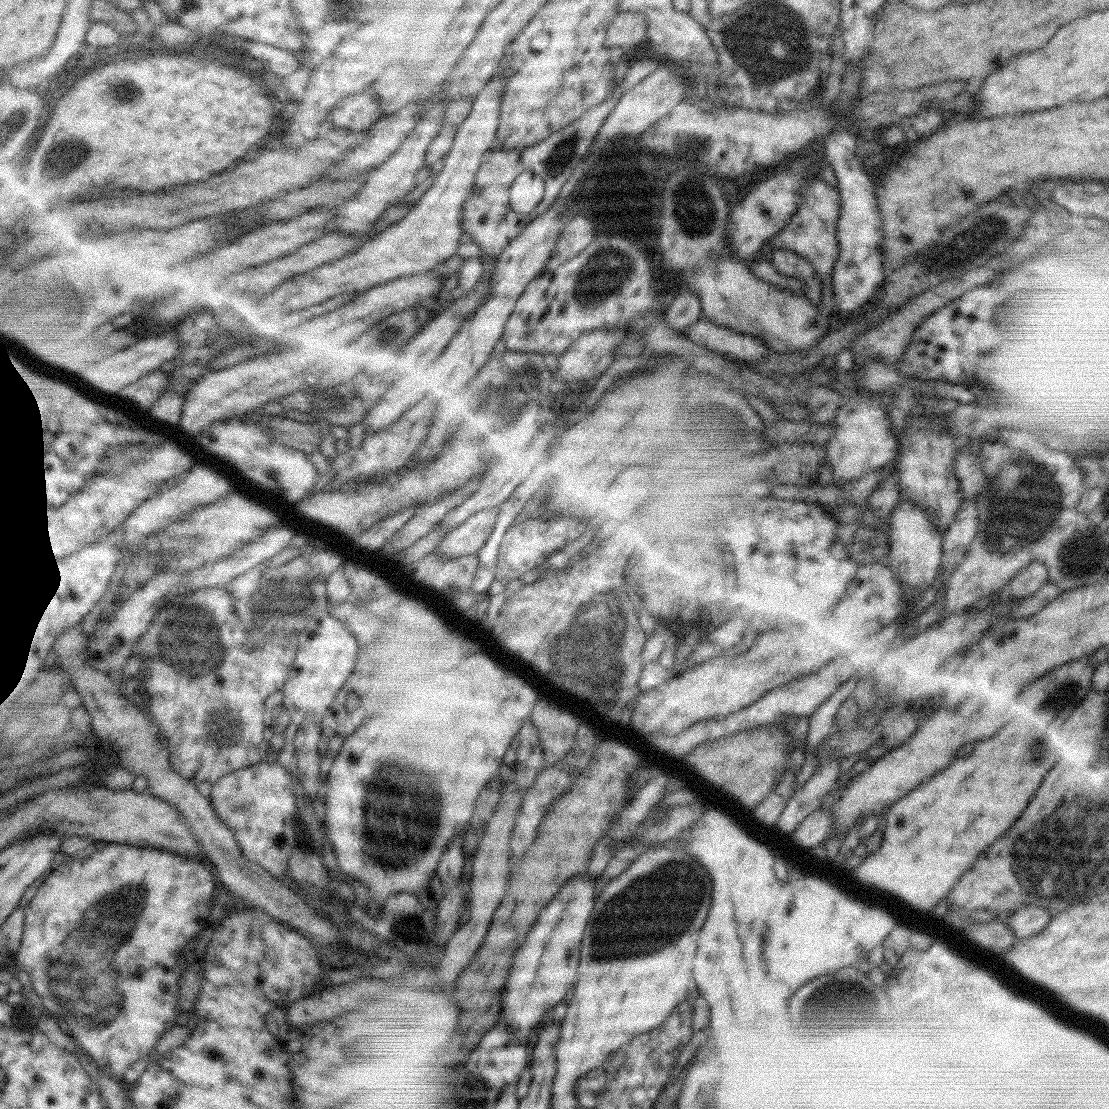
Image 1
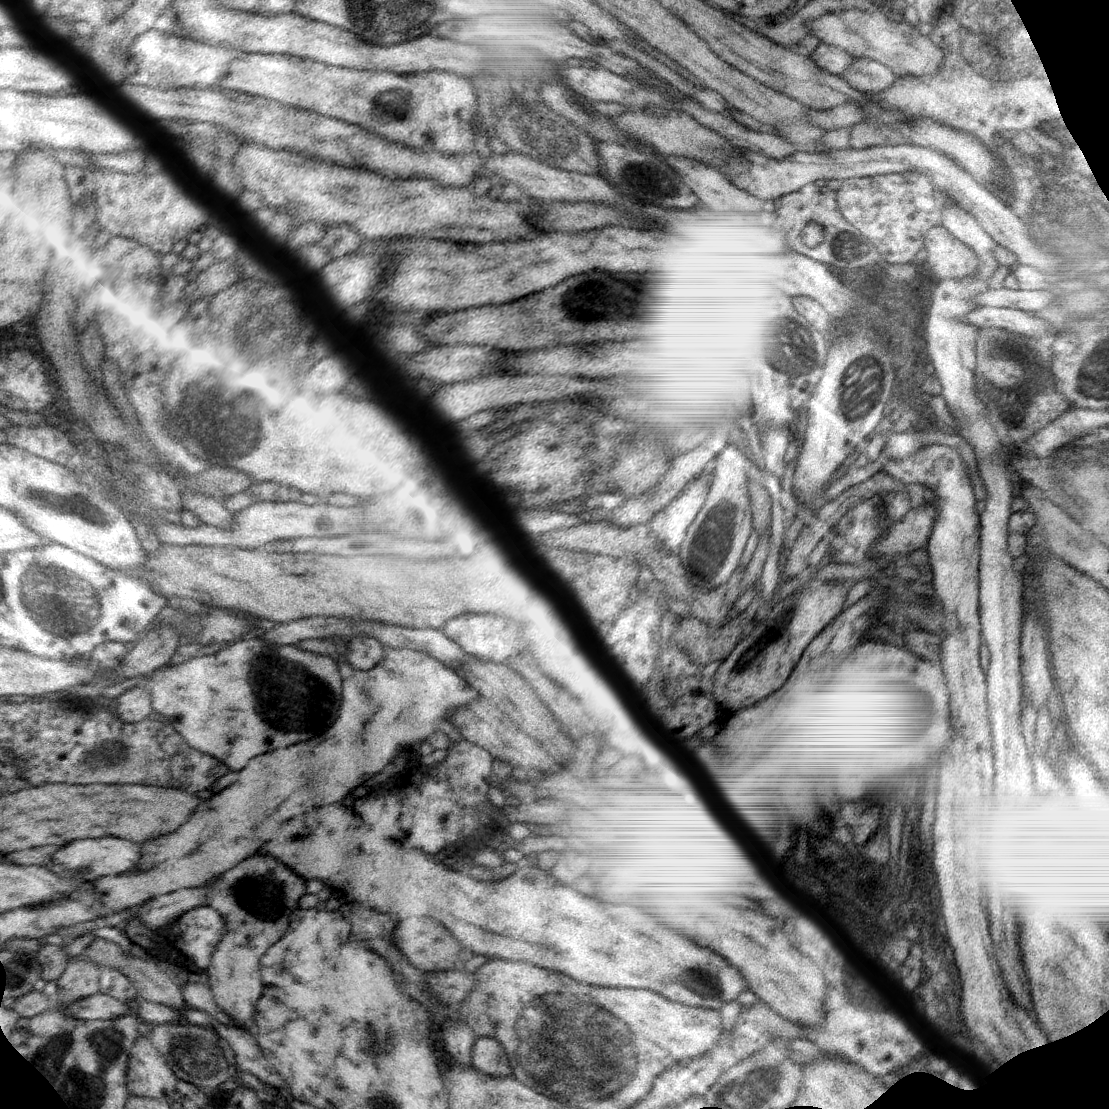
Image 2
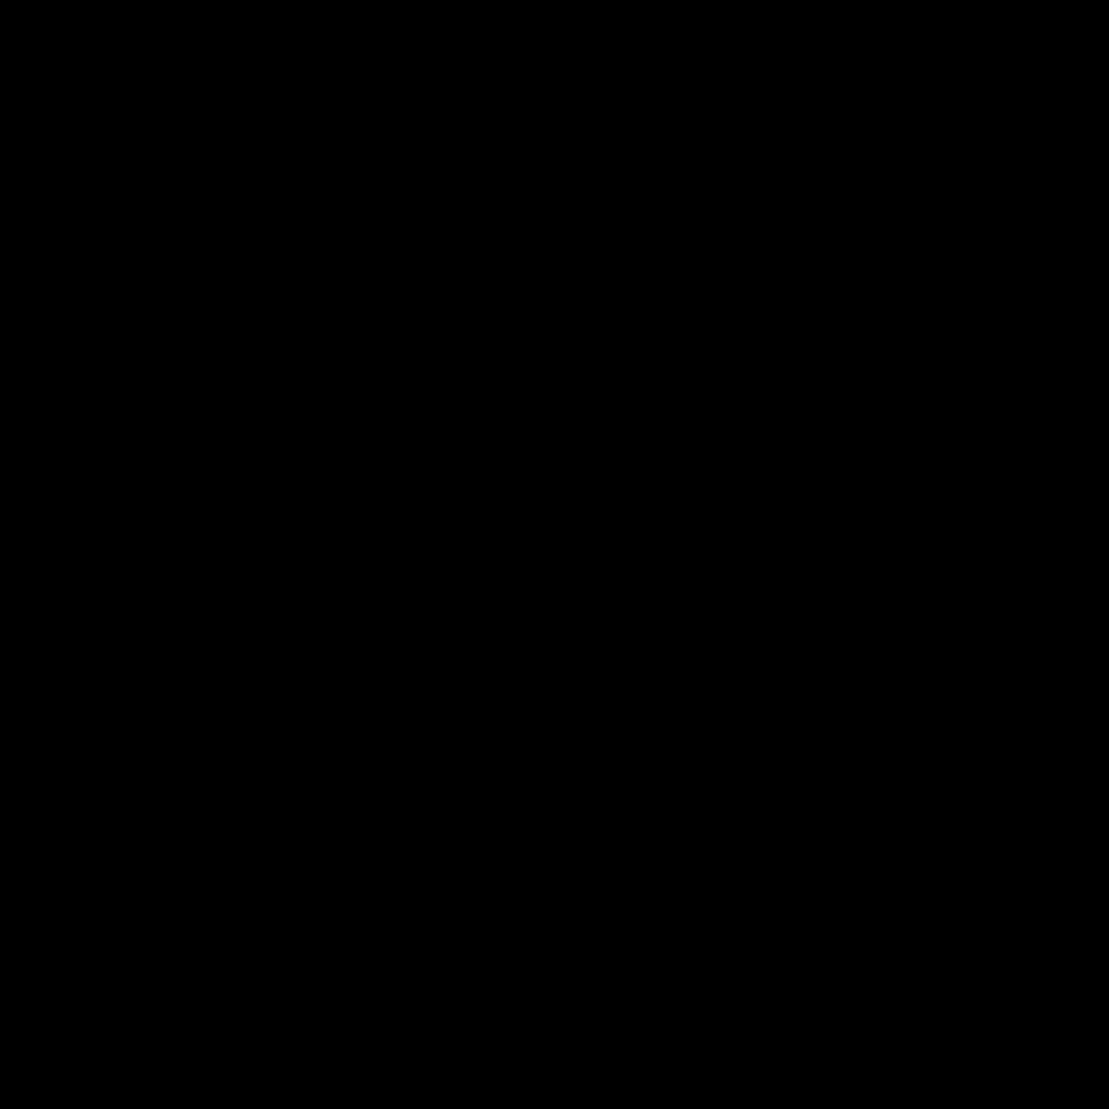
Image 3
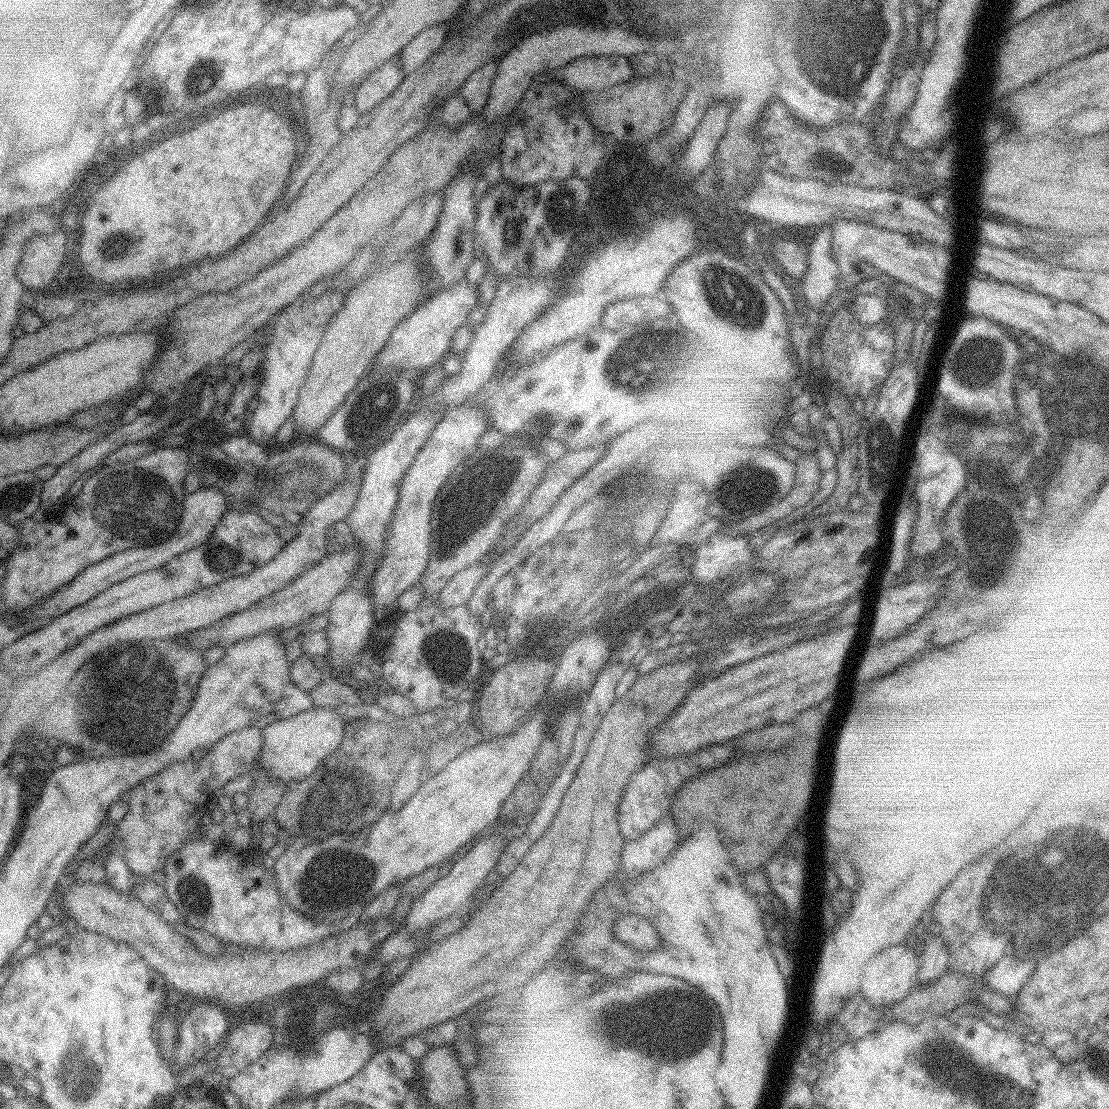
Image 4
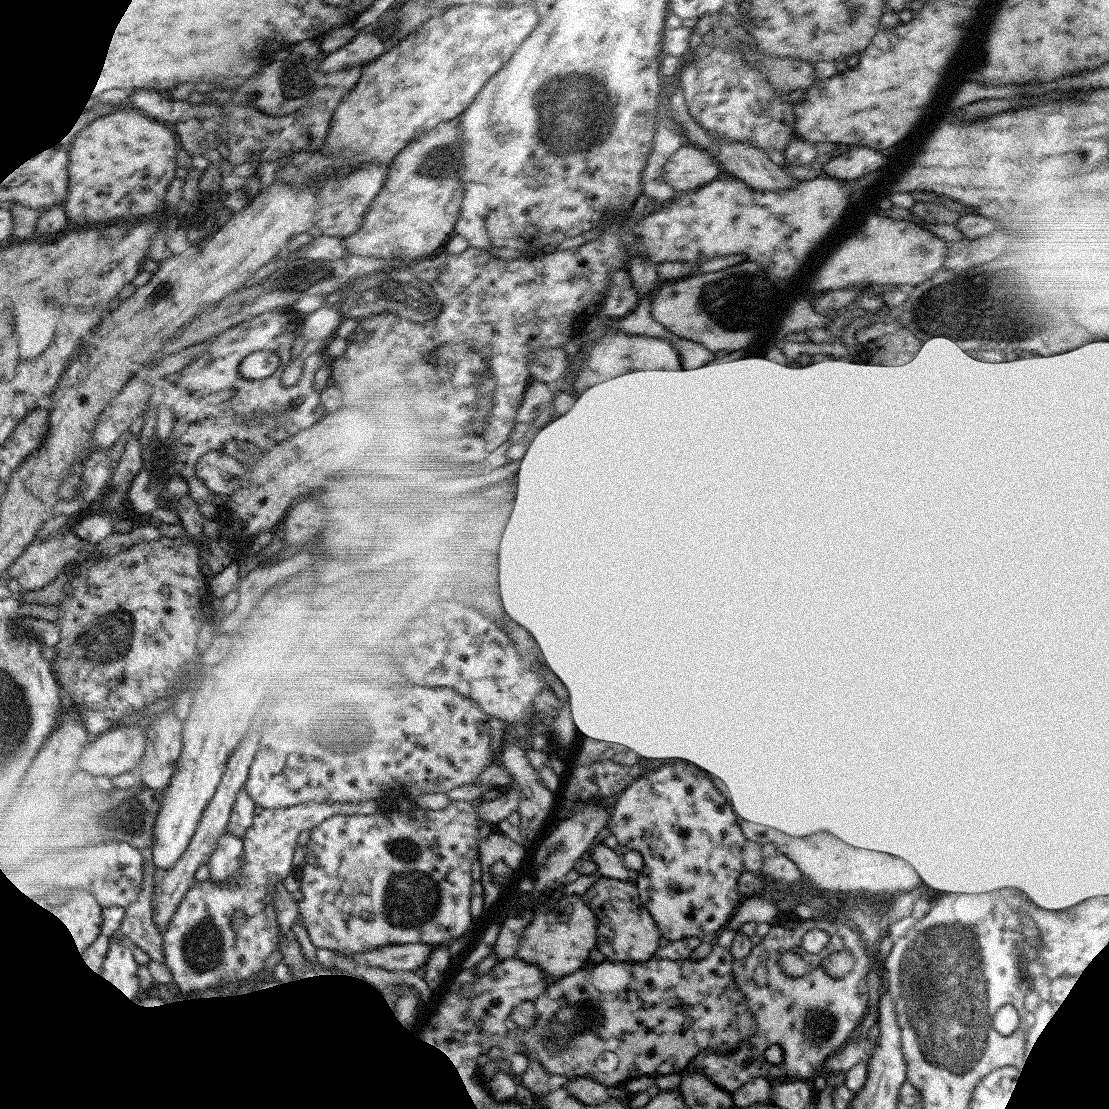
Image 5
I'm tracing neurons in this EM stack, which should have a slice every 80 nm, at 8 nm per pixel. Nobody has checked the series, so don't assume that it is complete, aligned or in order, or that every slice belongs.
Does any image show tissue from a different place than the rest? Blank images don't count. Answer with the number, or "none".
5

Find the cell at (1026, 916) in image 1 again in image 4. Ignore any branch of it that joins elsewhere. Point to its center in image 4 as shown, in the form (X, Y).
(1009, 976)

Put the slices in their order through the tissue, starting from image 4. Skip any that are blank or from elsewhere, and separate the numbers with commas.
4, 2, 1

